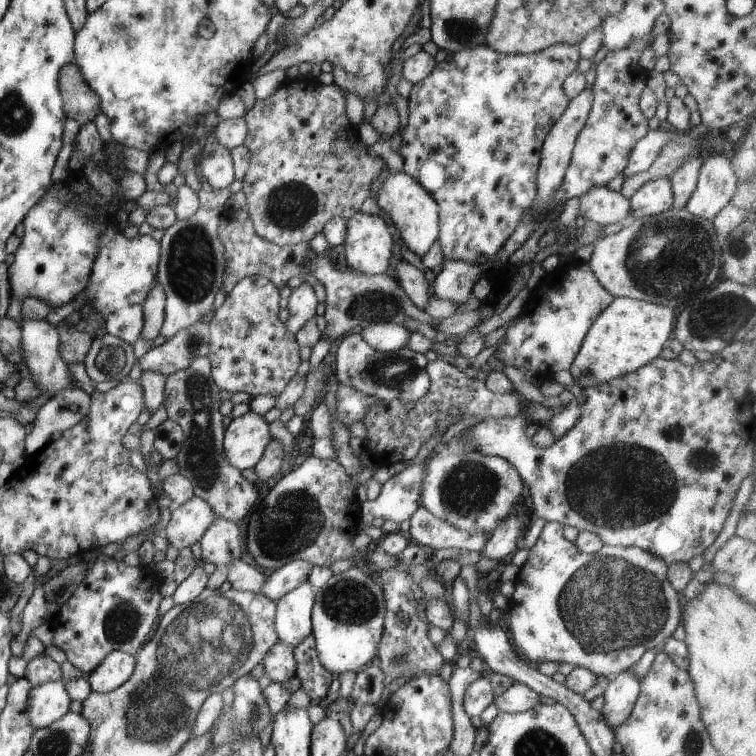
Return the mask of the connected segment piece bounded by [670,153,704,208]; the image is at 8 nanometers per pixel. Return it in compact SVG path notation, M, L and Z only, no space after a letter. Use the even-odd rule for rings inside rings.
M699 154L688 156L688 160L676 169L671 176L672 192L674 196L673 208L683 208L696 188L700 168L704 159Z

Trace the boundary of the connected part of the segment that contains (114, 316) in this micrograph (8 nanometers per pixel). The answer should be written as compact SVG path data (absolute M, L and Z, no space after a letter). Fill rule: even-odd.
M131 304L118 309L116 312L109 314L105 321L108 333L128 343L134 343L142 334L144 324L143 306L141 304Z

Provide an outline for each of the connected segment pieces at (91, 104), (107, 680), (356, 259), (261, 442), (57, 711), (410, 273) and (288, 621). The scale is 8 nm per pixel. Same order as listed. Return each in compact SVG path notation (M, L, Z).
M75 62L62 66L60 76L58 76L58 84L67 118L76 120L80 127L88 122L93 122L101 110L100 99L90 88Z
M115 650L110 652L99 666L89 673L90 688L94 692L106 694L128 682L135 669L135 656Z
M356 212L348 219L344 256L351 270L364 274L385 273L390 266L394 238L383 218Z
M249 411L233 418L225 429L224 454L234 468L240 471L252 468L262 458L270 440L272 436L266 419Z
M63 679L33 687L28 694L28 716L35 729L46 728L70 711L72 702Z
M405 259L398 261L395 270L396 280L402 285L404 292L410 296L412 302L420 310L426 310L426 304L430 302L430 296L434 294L428 280L426 280L426 276L424 276L424 272Z
M306 581L277 600L275 628L279 642L295 648L312 633L312 608L315 598L315 587L310 581Z

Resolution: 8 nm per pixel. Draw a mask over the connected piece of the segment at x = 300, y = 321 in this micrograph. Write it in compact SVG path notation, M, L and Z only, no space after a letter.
M308 281L302 282L301 286L291 292L287 306L289 318L284 324L286 324L288 332L296 336L300 332L300 328L316 315L318 300L312 284Z

